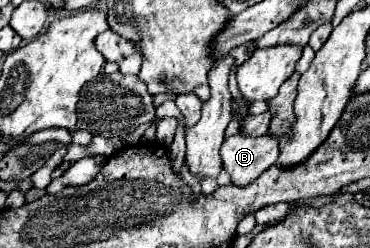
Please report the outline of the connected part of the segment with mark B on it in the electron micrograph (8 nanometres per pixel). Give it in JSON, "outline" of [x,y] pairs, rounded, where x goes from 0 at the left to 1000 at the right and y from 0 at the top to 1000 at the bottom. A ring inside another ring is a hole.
{"outline":[[[651,536],[614,552],[597,593],[603,681],[624,706],[635,746],[662,754],[749,649],[749,585],[754,560],[727,536],[705,552],[673,552]]]}

